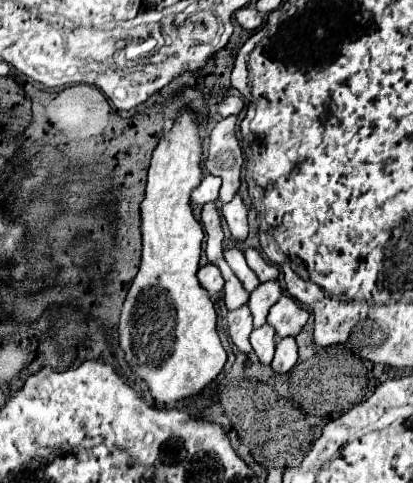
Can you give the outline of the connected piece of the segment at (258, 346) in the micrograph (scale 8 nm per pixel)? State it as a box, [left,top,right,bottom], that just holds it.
[251,323,275,365]

